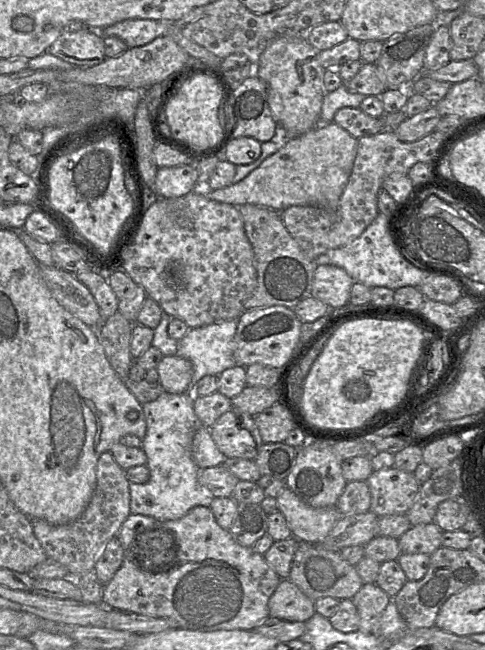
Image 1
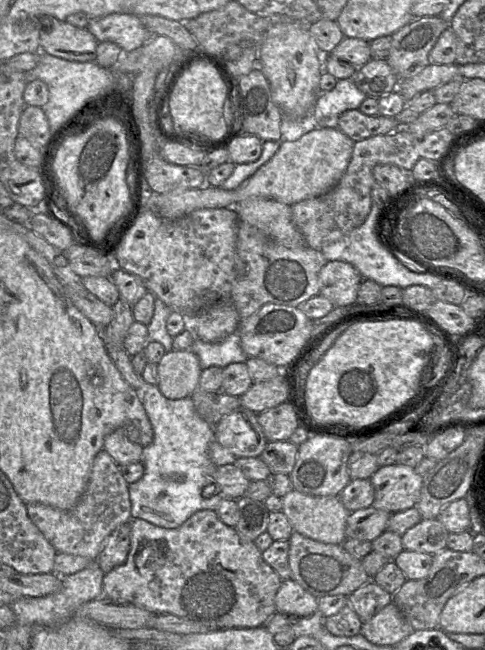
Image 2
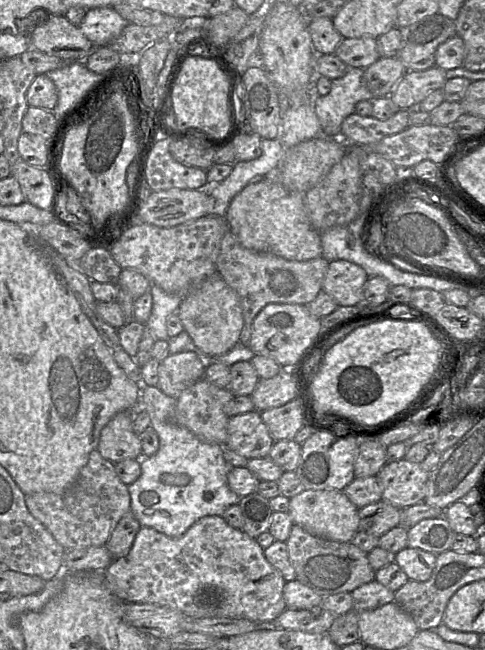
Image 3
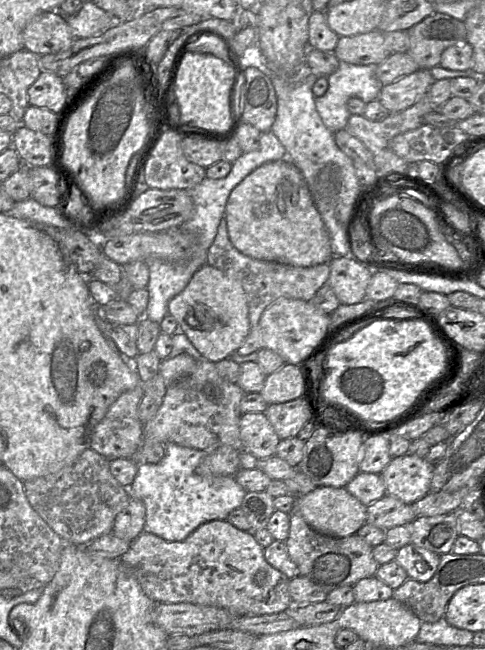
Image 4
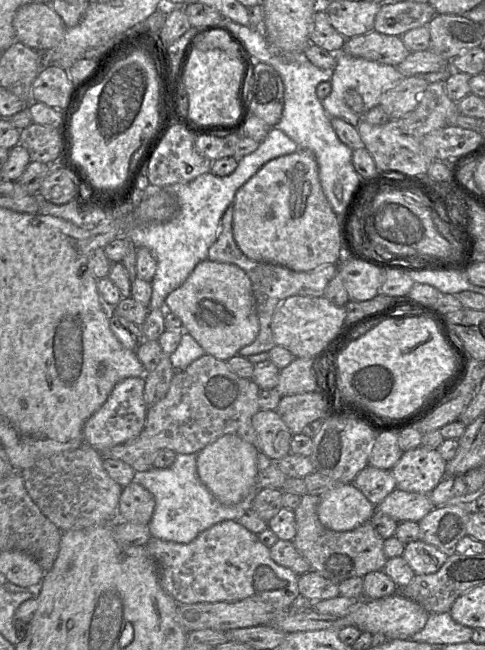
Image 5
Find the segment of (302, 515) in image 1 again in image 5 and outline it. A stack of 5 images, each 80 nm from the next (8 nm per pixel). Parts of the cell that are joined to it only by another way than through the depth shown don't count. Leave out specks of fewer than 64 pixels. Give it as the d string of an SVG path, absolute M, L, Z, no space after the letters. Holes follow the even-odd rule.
M352 483L338 485L320 495L317 515L321 524L333 531L354 530L369 521L375 507Z

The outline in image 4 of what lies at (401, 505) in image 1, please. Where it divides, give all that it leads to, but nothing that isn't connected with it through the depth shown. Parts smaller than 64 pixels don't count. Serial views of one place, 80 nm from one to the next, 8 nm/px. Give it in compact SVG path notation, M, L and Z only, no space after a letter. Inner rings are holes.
M413 454L392 458L381 473L386 495L406 504L422 499L431 490L434 467L425 458Z

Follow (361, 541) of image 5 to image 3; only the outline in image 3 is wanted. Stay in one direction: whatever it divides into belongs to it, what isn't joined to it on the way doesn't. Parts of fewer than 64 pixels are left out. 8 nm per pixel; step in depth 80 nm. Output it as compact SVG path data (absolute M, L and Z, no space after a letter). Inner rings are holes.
M296 524L292 525L289 537L285 542L296 579L322 597L341 592L351 593L359 586L375 579L376 572L369 564L368 553L351 542L317 537Z

